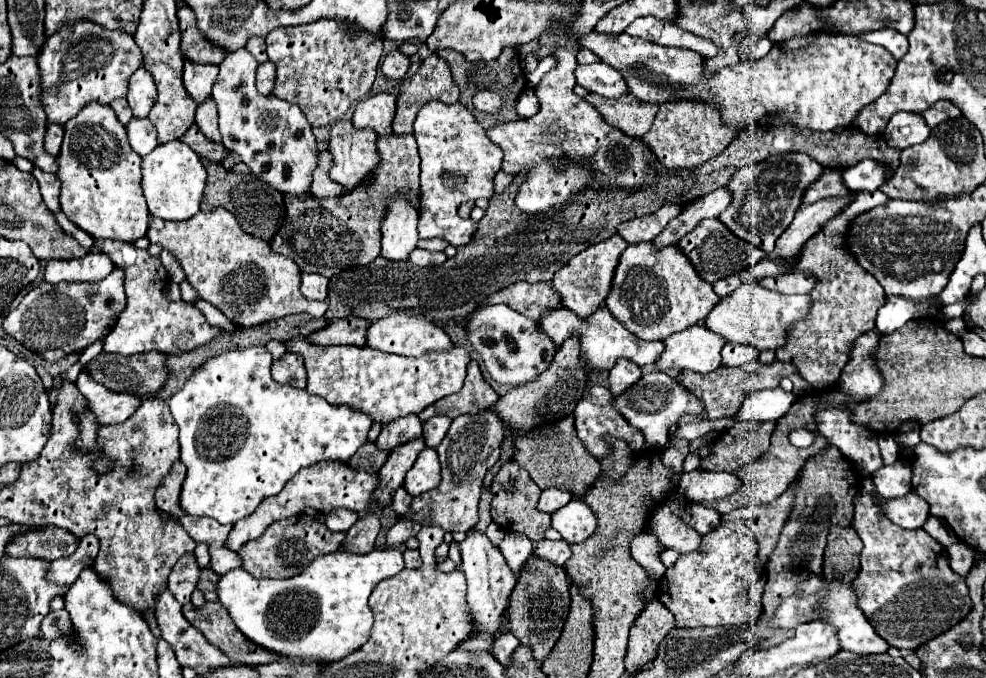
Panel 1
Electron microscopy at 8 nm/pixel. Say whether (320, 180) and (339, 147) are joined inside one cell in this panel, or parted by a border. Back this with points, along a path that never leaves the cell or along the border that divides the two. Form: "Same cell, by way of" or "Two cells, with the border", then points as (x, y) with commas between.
Two cells, with the border (328, 150), (333, 162), (333, 165), (329, 167), (329, 177), (334, 182), (337, 182), (337, 185), (340, 185), (341, 189), (345, 191)

